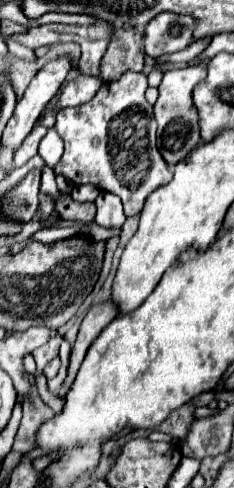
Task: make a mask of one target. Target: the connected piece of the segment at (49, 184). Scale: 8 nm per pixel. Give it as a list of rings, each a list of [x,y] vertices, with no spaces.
[[[44,164],[44,168],[42,168],[42,194],[52,194],[54,200],[58,200],[60,194],[62,194],[62,192],[58,190],[58,186],[56,186],[52,168],[46,166],[46,164]]]

